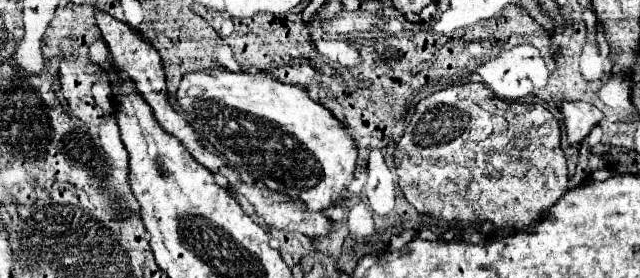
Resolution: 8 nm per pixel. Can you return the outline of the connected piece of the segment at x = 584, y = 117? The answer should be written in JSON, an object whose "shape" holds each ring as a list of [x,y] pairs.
{"shape":[[[563,102],[561,104],[565,128],[567,128],[567,140],[569,144],[577,146],[585,140],[585,136],[601,122],[603,114],[593,104],[585,102]]]}

